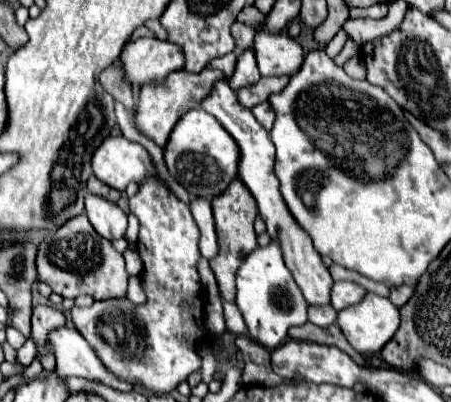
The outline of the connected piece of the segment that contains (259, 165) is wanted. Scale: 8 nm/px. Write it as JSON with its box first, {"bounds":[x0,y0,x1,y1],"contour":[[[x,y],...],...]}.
{"bounds":[201,81,333,305],"contour":[[[219,81],[211,95],[201,103],[201,109],[205,109],[207,113],[211,113],[225,129],[227,133],[237,141],[239,149],[241,149],[241,161],[239,161],[239,179],[241,183],[249,189],[249,193],[255,197],[257,201],[257,209],[261,219],[267,225],[267,231],[271,237],[281,241],[281,249],[285,255],[285,263],[291,269],[297,285],[301,287],[305,301],[309,305],[329,305],[331,303],[331,287],[333,287],[333,279],[329,275],[329,269],[325,267],[325,263],[321,261],[321,255],[313,249],[311,237],[299,229],[297,221],[293,221],[293,215],[289,213],[281,193],[279,193],[279,181],[273,175],[273,163],[275,163],[275,147],[271,145],[269,133],[257,123],[257,119],[253,117],[251,109],[243,107],[237,101],[235,91],[227,85],[227,81]]]}

